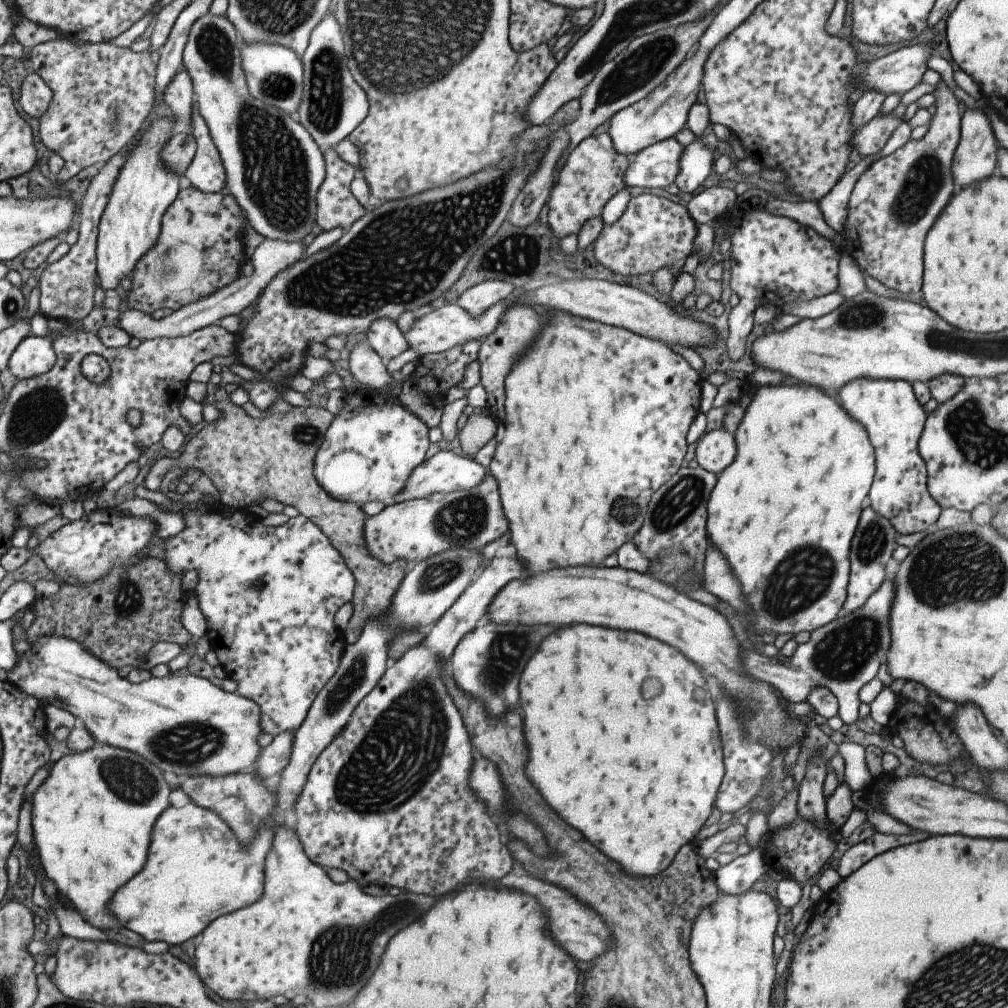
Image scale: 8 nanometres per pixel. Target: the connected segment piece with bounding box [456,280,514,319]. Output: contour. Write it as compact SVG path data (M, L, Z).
M490 280L480 282L464 290L456 300L456 305L461 307L471 318L476 319L496 302L507 298L514 287L505 281Z

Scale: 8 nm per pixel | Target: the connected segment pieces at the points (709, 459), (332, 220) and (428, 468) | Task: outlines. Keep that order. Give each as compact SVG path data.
M713 429L699 436L696 443L694 458L710 473L723 470L734 459L734 438L725 429Z
M334 148L322 151L325 178L316 192L316 224L321 230L331 230L335 226L343 232L366 212L349 191L353 180L353 165L337 156Z
M439 451L427 460L417 465L405 479L401 490L392 498L393 503L400 503L409 499L420 499L429 496L433 492L453 492L455 490L467 490L481 482L488 474L488 470L475 463L473 459L454 454L451 451Z

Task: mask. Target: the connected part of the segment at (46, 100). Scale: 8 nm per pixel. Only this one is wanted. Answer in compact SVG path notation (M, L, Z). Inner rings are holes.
M28 74L23 79L18 102L25 114L39 120L51 101L52 92L37 74Z

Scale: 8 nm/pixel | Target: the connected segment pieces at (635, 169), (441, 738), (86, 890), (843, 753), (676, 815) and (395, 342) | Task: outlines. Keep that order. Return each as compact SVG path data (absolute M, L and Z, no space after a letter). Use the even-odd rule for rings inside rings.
M669 137L635 153L624 172L624 183L639 188L669 186L679 172L684 146L675 137Z
M493 557L478 574L469 582L465 590L455 599L455 602L436 620L431 626L431 630L426 634L419 644L409 647L400 657L391 661L377 684L371 689L371 692L364 696L360 703L353 709L351 716L347 719L345 726L333 737L333 740L321 751L315 762L311 765L306 775L306 782L301 790L301 794L295 802L294 831L298 836L305 856L317 866L328 866L329 868L339 868L347 874L348 878L354 880L359 886L397 886L401 890L417 892L417 894L443 894L449 890L455 890L461 882L481 878L487 884L495 884L493 880L499 880L505 876L511 868L511 856L507 852L506 842L503 840L501 832L495 828L494 820L487 814L484 803L478 801L474 794L469 790L466 784L469 767L475 754L471 738L466 731L463 721L460 717L460 711L452 702L452 698L446 692L446 686L442 681L442 665L449 660L451 653L462 636L465 636L486 614L486 608L489 601L495 596L495 593L513 578L527 576L529 572L525 566L515 558Z
M95 743L84 751L62 756L49 764L45 779L31 797L30 825L40 865L46 877L55 882L59 903L73 906L95 928L115 926L115 920L105 912L105 904L117 886L125 884L141 870L147 856L151 826L169 806L169 792L157 766L135 753L103 743Z
M842 742L837 746L837 752L844 763L844 783L847 784L851 792L863 790L872 779L864 762L864 747Z
M587 624L561 626L557 628L557 632L541 640L533 656L529 656L519 678L519 702L527 724L527 748L529 748L529 762L525 766L527 778L541 792L543 800L553 810L557 810L557 814L569 826L579 830L593 846L597 846L607 858L613 858L613 862L617 862L625 872L633 876L649 877L661 872L661 868L667 868L667 864L673 860L681 844L694 840L695 834L705 824L705 820L715 807L715 795L724 771L715 706L711 702L711 694L701 676L701 670L694 662L689 662L675 648L649 636L643 636L639 632L623 632ZM649 682L657 682L661 690L653 698L645 698L641 692L643 688L647 688Z
M385 317L373 320L367 327L365 341L384 362L408 348L395 321Z

